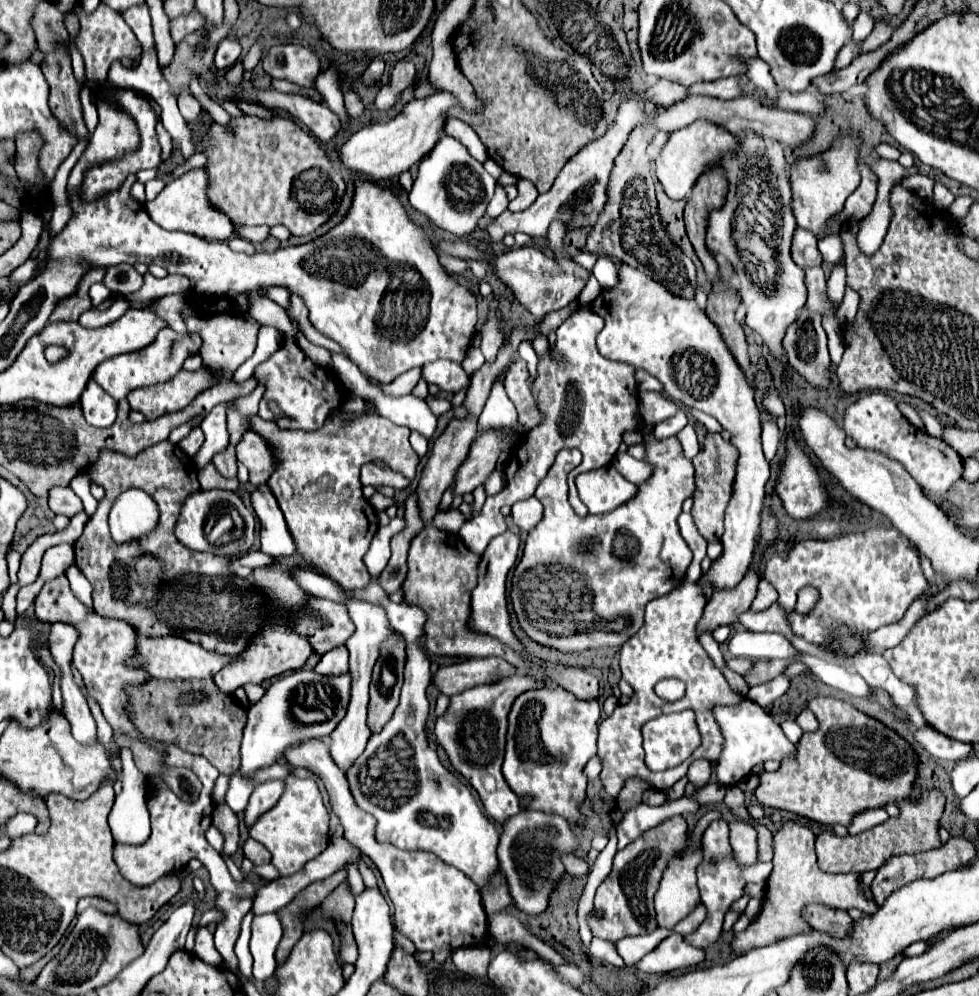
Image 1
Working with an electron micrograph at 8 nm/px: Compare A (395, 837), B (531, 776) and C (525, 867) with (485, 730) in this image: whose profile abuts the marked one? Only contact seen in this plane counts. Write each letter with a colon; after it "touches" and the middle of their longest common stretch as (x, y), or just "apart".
A: touches (491, 819)
B: touches (502, 772)
C: touches (512, 816)

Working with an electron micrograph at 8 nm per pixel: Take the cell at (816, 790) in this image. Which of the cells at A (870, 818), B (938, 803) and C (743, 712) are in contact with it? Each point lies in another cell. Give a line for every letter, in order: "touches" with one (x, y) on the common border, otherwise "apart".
A: touches (862, 811)
B: touches (903, 799)
C: touches (791, 758)

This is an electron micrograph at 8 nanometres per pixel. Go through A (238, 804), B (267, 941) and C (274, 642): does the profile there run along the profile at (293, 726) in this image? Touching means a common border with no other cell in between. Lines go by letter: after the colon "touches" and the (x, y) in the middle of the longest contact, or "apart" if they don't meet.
A: touches (242, 778)
B: apart
C: touches (288, 670)

